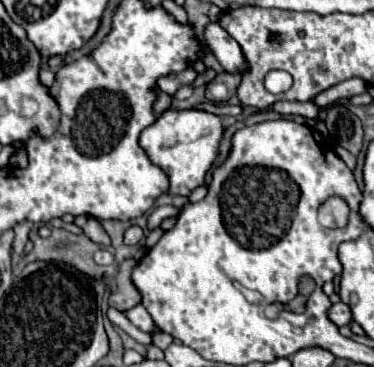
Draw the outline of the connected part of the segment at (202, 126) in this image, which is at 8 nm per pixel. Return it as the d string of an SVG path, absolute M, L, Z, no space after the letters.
M165 110L151 126L139 134L139 146L145 150L149 160L159 166L169 178L171 196L189 196L191 190L205 182L205 176L217 158L217 146L223 136L221 118L205 110Z

